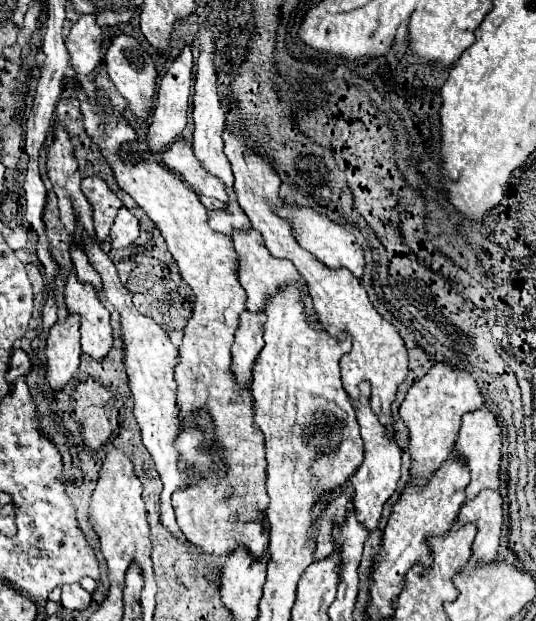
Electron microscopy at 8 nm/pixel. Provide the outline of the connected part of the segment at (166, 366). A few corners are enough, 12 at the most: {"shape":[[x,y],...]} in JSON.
{"shape":[[85,234],[107,306],[121,314],[143,444],[163,480],[161,522],[181,544],[173,492],[191,484],[175,440],[177,346],[131,302]]}

